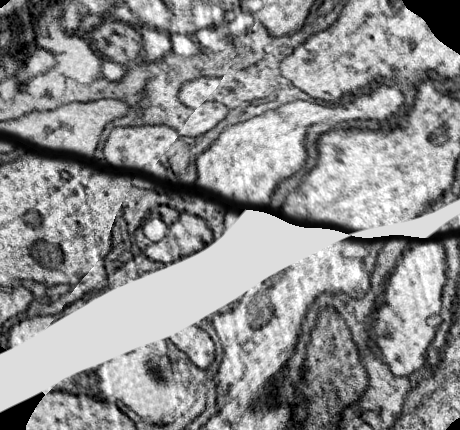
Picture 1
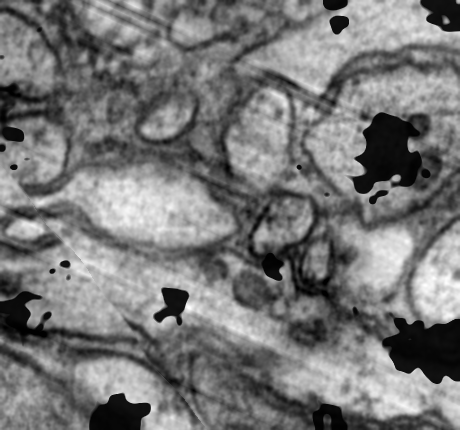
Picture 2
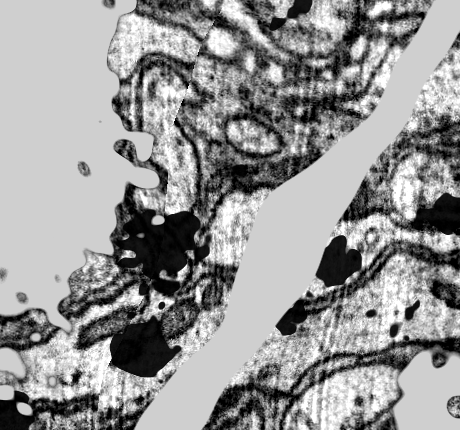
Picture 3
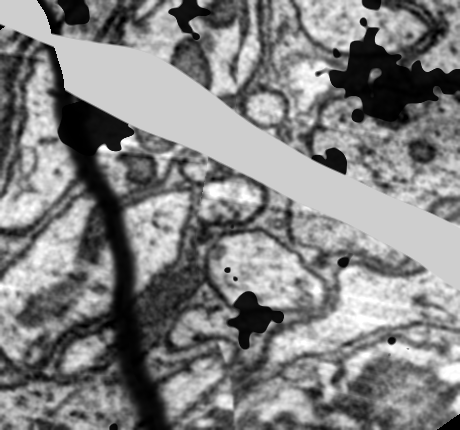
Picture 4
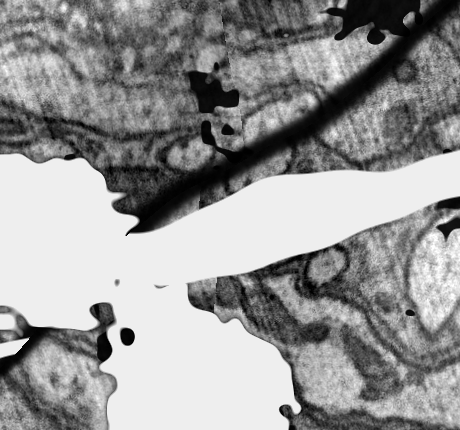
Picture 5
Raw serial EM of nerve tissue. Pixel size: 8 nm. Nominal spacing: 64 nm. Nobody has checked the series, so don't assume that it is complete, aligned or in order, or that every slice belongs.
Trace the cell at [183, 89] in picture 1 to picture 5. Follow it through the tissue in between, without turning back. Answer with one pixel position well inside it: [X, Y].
[193, 155]

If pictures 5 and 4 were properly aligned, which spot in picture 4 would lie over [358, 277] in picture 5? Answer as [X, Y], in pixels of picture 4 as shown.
[280, 74]

